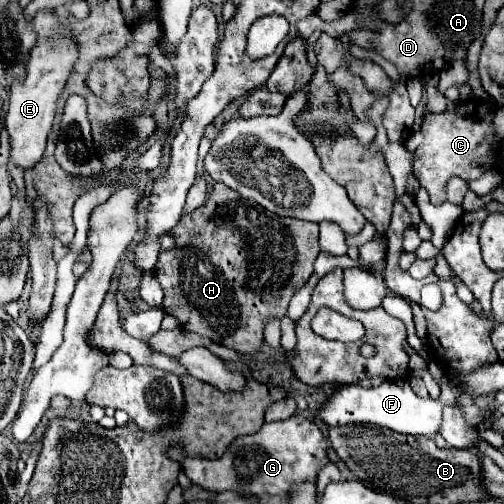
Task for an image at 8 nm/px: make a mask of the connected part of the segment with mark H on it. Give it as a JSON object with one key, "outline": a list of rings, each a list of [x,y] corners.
{"outline":[[[221,182],[215,184],[207,204],[193,214],[183,214],[169,234],[175,238],[175,248],[161,250],[153,274],[163,286],[163,294],[171,296],[171,304],[177,304],[181,326],[239,352],[257,352],[261,348],[265,322],[287,312],[291,296],[307,282],[319,254],[319,226],[315,222],[269,214]]]}

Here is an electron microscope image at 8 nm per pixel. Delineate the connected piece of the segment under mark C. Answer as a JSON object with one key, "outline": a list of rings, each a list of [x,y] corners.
{"outline":[[[461,100],[455,110],[431,114],[423,124],[423,144],[415,152],[413,174],[423,188],[431,194],[431,204],[447,202],[447,180],[459,176],[463,180],[481,178],[485,172],[497,170],[497,152],[491,148],[495,142],[493,110],[481,100]]]}

